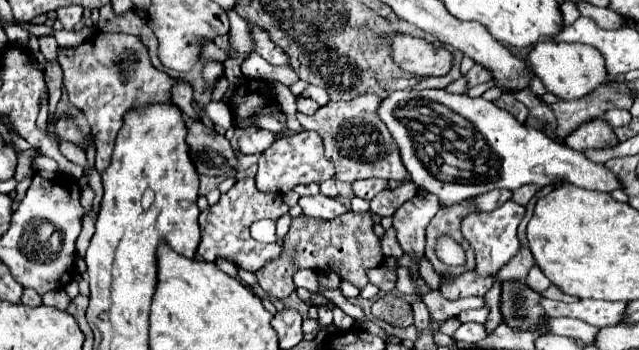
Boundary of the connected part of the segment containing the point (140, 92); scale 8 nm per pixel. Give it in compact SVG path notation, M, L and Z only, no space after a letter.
M96 33L92 41L84 41L78 47L58 47L58 63L64 71L64 87L68 91L72 105L86 113L88 123L92 127L96 145L95 169L100 175L106 169L106 161L110 161L112 145L122 127L122 117L126 115L126 111L138 105L146 105L146 103L166 103L172 97L170 93L172 87L176 83L184 83L184 79L170 77L164 71L156 69L150 63L148 47L138 37L126 35L126 33Z

